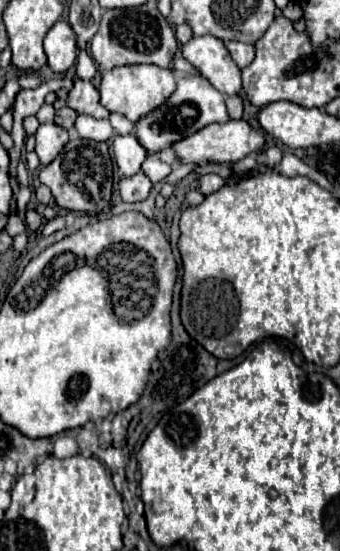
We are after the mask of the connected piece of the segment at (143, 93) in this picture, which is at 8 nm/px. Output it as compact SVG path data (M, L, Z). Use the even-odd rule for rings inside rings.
M132 64L106 70L100 82L100 104L110 112L124 114L128 120L136 122L150 114L154 108L164 104L176 88L176 78L170 68L158 68L154 64Z

